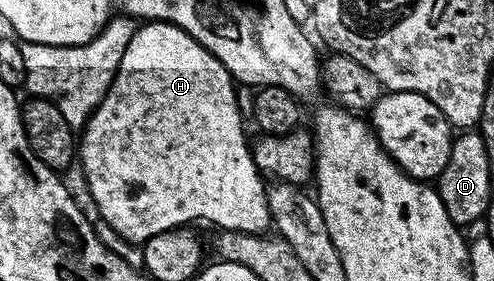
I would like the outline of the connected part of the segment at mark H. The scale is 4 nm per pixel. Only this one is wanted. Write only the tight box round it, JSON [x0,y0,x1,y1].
[77,22,272,246]

